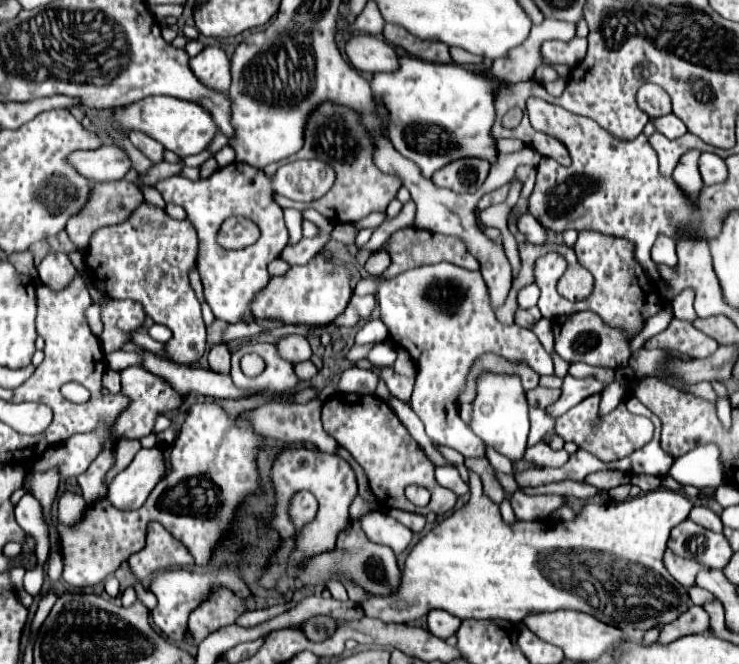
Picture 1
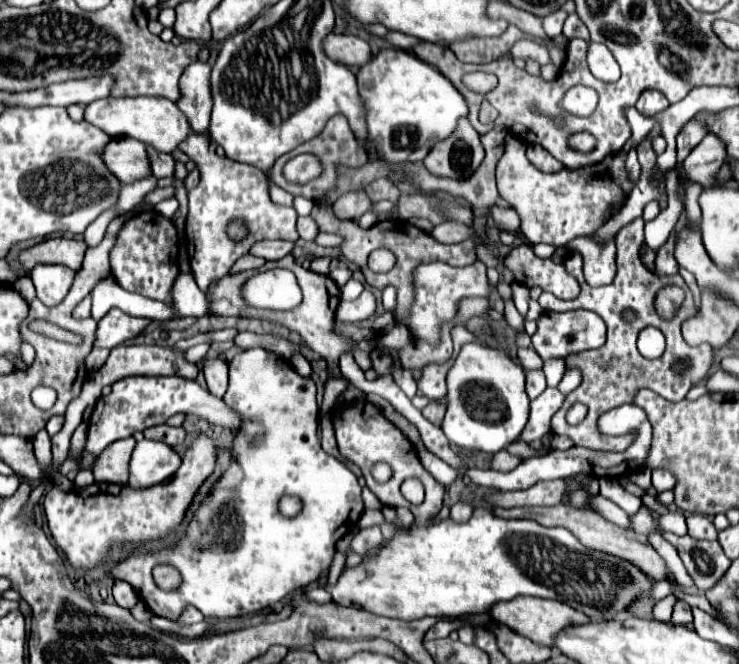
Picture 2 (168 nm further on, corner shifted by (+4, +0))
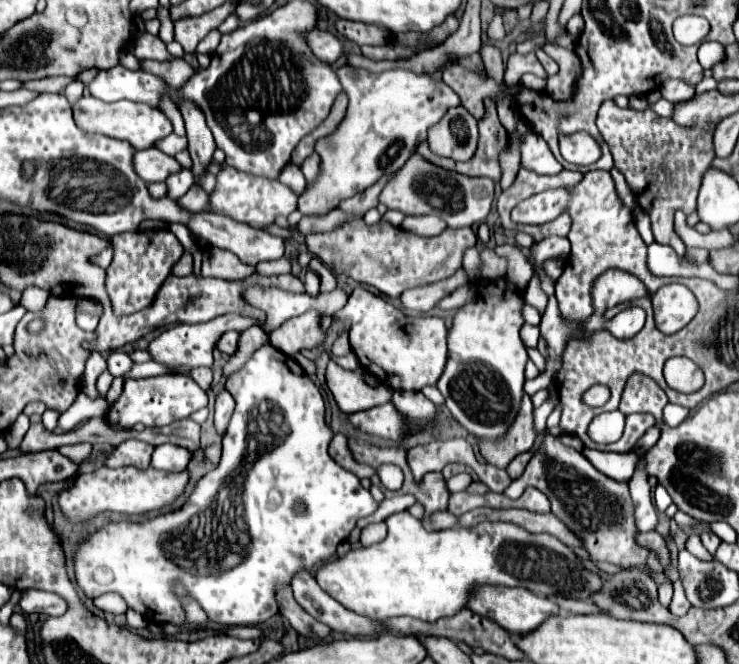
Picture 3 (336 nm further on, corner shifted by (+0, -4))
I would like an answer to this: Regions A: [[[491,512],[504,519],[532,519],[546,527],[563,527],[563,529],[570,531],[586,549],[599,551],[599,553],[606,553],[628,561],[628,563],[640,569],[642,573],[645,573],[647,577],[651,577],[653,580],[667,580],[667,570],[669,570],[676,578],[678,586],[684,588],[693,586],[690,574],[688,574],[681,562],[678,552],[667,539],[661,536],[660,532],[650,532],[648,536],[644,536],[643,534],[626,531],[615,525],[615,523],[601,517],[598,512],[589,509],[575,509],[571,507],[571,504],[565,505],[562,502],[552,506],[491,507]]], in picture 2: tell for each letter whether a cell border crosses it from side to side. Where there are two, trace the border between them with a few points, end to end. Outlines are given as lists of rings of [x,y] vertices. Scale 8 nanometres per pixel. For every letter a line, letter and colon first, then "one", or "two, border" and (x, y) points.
A: two, border (647, 536), (646, 540), (656, 550), (667, 569)

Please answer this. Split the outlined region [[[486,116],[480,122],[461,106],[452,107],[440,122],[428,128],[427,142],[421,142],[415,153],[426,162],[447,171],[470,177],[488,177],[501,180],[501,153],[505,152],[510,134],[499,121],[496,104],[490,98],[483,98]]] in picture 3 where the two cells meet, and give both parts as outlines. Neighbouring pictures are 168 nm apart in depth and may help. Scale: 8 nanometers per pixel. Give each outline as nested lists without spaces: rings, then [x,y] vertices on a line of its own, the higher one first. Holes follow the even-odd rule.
[[[483,98],[486,116],[478,122],[479,141],[474,157],[470,161],[456,162],[450,158],[440,158],[429,149],[428,142],[421,142],[415,153],[426,162],[447,171],[470,177],[488,177],[496,182],[501,180],[501,153],[505,152],[510,134],[499,121],[496,104],[490,98]]]
[[[461,106],[452,107],[440,122],[428,128],[429,149],[440,158],[470,161],[477,151],[478,141],[478,120]]]

